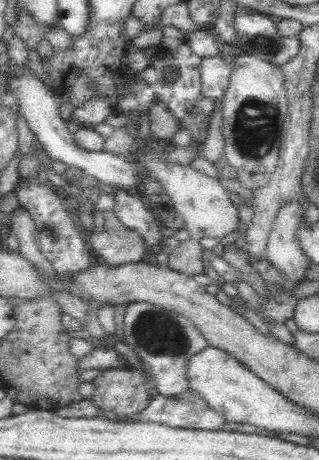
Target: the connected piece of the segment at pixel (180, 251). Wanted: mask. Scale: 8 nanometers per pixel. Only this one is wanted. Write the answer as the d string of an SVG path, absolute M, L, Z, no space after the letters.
M189 239L177 244L170 255L162 258L163 263L171 269L192 277L204 272L203 245L199 239Z

